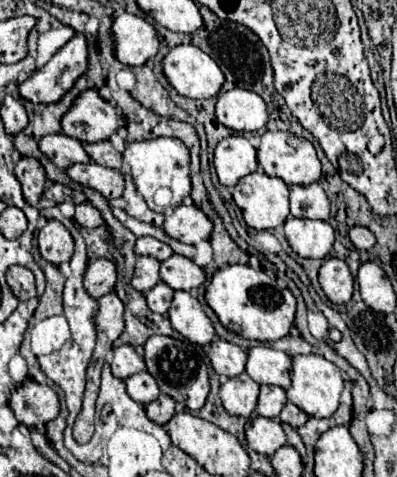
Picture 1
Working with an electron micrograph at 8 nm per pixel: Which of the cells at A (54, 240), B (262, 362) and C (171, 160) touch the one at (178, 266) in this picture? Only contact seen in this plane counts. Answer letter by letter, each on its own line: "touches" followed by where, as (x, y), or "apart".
A: apart
B: apart
C: apart

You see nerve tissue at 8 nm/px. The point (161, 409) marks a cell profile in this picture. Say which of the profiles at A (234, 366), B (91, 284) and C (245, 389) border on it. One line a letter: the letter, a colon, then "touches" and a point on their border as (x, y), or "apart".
A: apart
B: apart
C: apart

